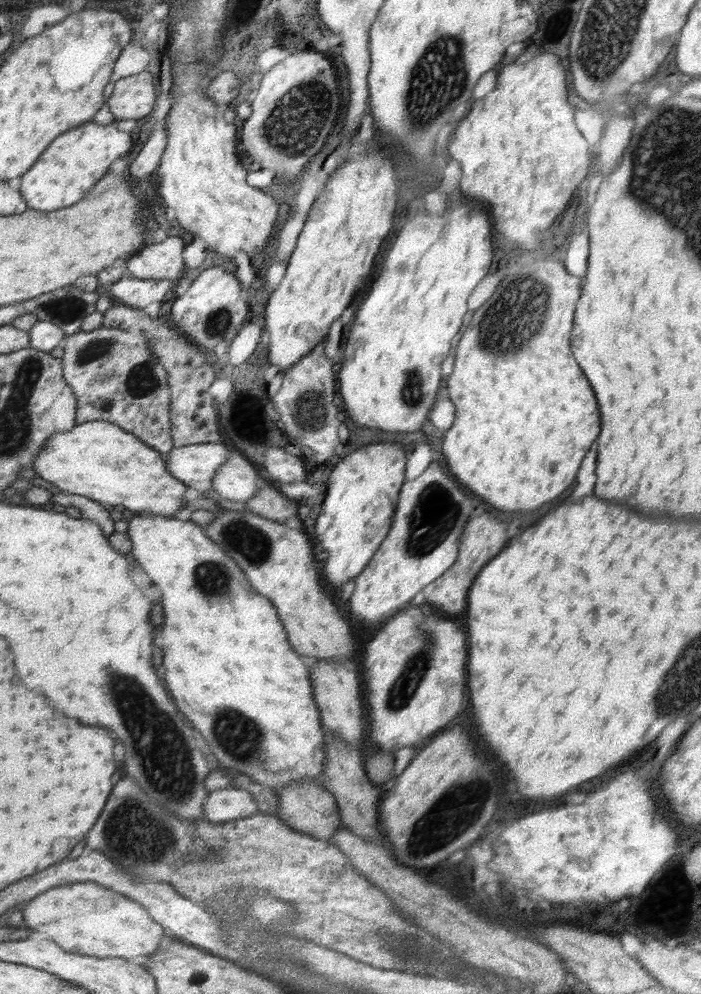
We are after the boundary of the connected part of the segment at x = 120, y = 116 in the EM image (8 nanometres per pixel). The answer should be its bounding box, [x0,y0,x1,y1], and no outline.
[106,70,154,121]

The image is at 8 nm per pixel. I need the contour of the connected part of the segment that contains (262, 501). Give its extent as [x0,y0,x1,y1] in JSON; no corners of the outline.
[246,488,302,523]

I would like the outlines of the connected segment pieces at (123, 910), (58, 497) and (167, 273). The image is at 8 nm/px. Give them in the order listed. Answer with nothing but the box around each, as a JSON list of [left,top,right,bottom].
[[20,881,165,961],[49,491,114,537],[126,236,185,282]]

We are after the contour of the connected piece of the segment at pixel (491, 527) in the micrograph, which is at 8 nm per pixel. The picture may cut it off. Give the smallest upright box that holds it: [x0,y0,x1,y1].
[423,512,508,618]

